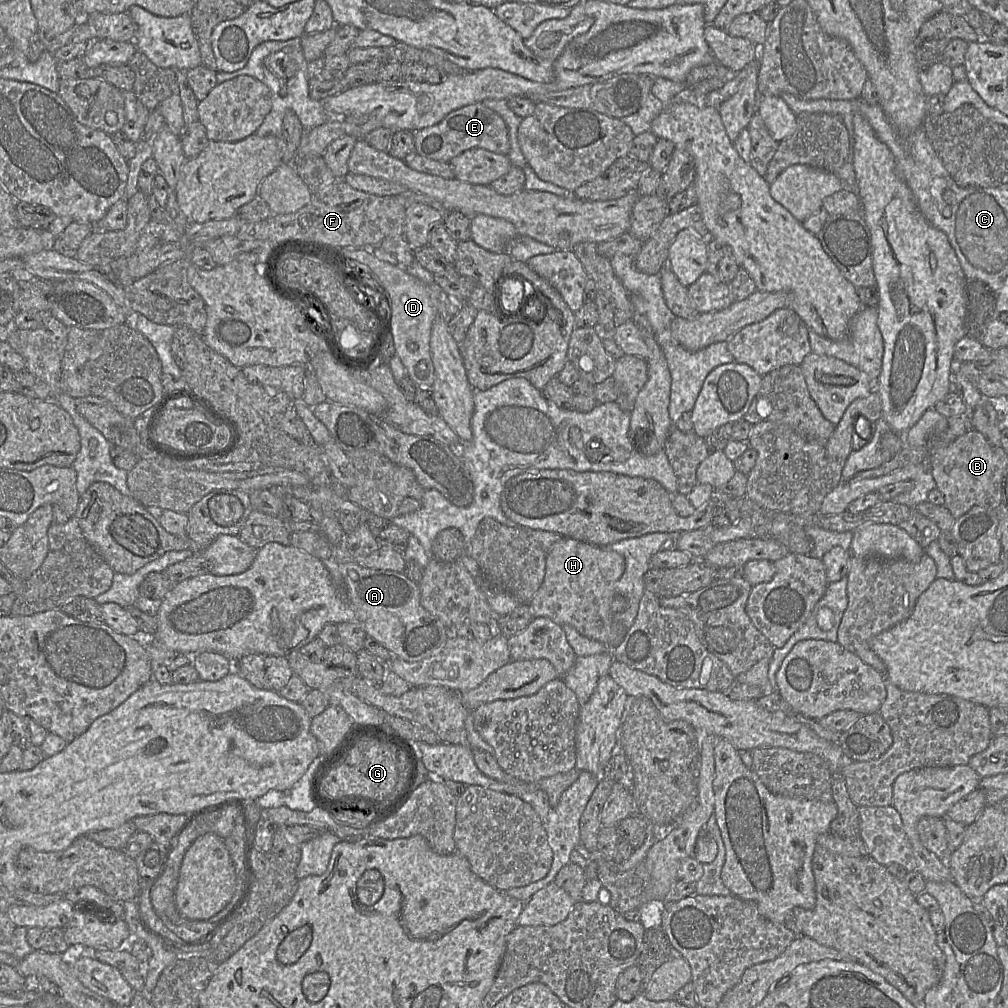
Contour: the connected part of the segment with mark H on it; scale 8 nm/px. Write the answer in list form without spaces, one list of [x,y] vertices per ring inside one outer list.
[[[563,537],[546,555],[544,580],[529,609],[533,617],[547,617],[560,626],[568,624],[581,635],[603,643],[610,651],[624,640],[630,628],[614,619],[611,603],[616,595],[615,584],[625,571],[624,557],[607,547]]]

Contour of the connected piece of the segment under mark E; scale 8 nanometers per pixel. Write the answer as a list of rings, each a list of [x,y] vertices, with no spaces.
[[[482,102],[453,110],[439,123],[414,132],[414,143],[420,156],[447,163],[472,148],[481,148],[502,155],[507,155],[510,149],[506,123],[498,113]]]

